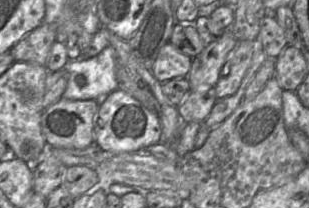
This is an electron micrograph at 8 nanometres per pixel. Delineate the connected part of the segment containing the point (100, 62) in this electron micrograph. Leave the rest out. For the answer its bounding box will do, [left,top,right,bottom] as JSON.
[63,45,119,100]

